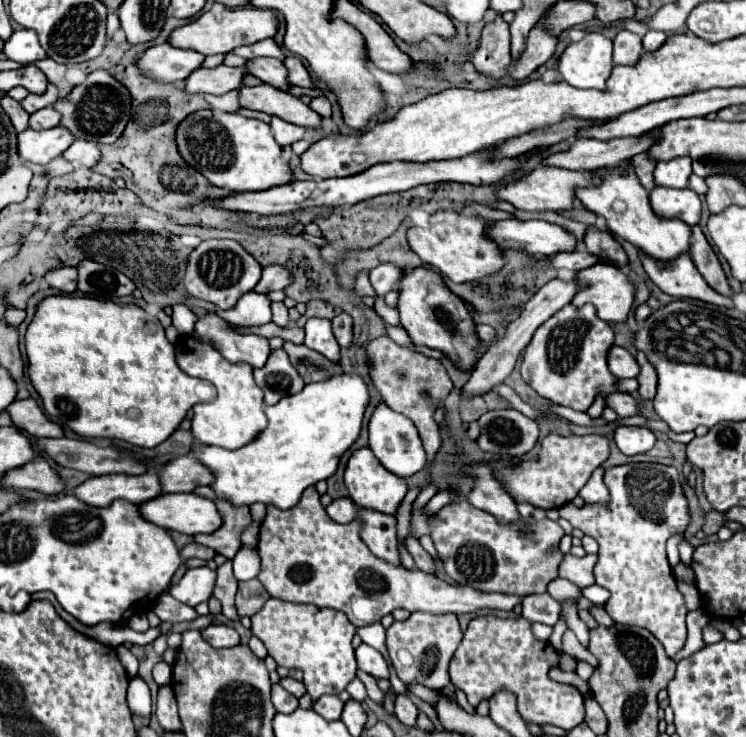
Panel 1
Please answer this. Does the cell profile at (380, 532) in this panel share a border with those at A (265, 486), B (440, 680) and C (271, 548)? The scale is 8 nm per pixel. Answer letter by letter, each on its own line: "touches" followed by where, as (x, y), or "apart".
A: apart
B: apart
C: touches (369, 547)

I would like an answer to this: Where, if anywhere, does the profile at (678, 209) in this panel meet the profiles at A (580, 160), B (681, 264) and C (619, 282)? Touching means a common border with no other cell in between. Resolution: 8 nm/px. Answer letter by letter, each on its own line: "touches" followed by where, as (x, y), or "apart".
A: apart
B: apart
C: apart

